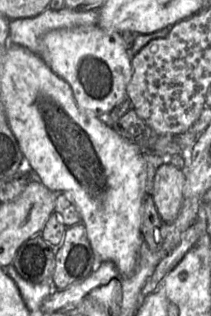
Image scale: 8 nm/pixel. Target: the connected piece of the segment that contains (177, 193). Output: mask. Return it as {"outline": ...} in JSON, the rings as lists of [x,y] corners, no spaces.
{"outline":[[[170,163],[161,165],[155,175],[153,200],[164,223],[177,218],[184,199],[185,173]]]}

